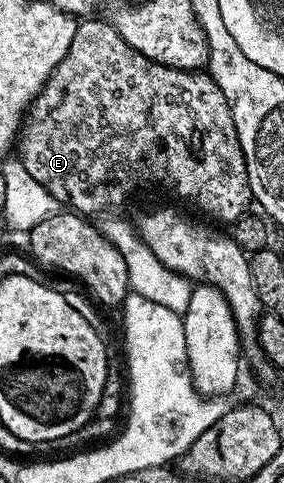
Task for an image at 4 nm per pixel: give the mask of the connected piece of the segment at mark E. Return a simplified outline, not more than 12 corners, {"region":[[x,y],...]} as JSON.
{"region":[[108,21],[27,111],[21,163],[82,216],[162,182],[254,201],[227,96]]}

